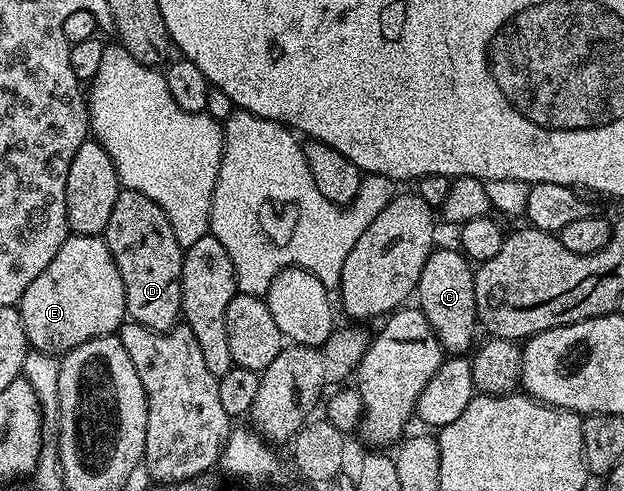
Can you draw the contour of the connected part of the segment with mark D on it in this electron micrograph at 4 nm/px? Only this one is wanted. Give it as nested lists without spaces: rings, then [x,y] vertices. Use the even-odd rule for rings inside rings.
[[[118,190],[115,209],[103,236],[107,249],[123,277],[128,318],[153,331],[178,326],[181,314],[181,261],[183,249],[175,241],[173,227],[155,201],[138,191]]]

